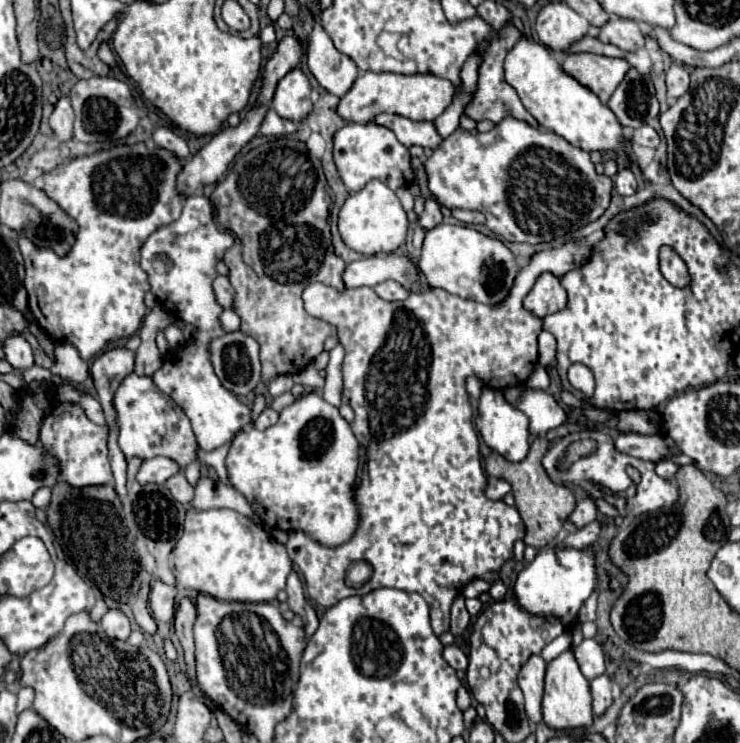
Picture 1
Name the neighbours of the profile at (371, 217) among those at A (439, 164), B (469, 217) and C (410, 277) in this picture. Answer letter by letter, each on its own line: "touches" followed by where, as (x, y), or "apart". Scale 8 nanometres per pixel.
A: apart
B: apart
C: touches (391, 252)

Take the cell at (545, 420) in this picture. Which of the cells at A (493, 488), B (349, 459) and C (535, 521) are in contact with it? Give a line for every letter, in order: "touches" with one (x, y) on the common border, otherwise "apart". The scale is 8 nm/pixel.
A: apart
B: apart
C: touches (540, 436)

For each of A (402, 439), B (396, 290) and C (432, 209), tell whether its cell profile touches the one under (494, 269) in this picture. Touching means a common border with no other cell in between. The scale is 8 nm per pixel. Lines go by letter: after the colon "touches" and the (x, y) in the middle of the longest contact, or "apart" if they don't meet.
A: touches (478, 301)
B: apart
C: touches (435, 226)

